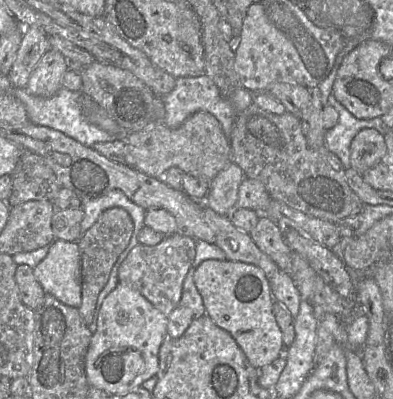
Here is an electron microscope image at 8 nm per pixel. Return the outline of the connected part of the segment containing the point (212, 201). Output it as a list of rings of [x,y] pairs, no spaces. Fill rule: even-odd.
[[[230,162],[209,181],[209,190],[203,205],[219,215],[229,216],[235,208],[238,188],[244,178],[243,170],[234,162]]]

